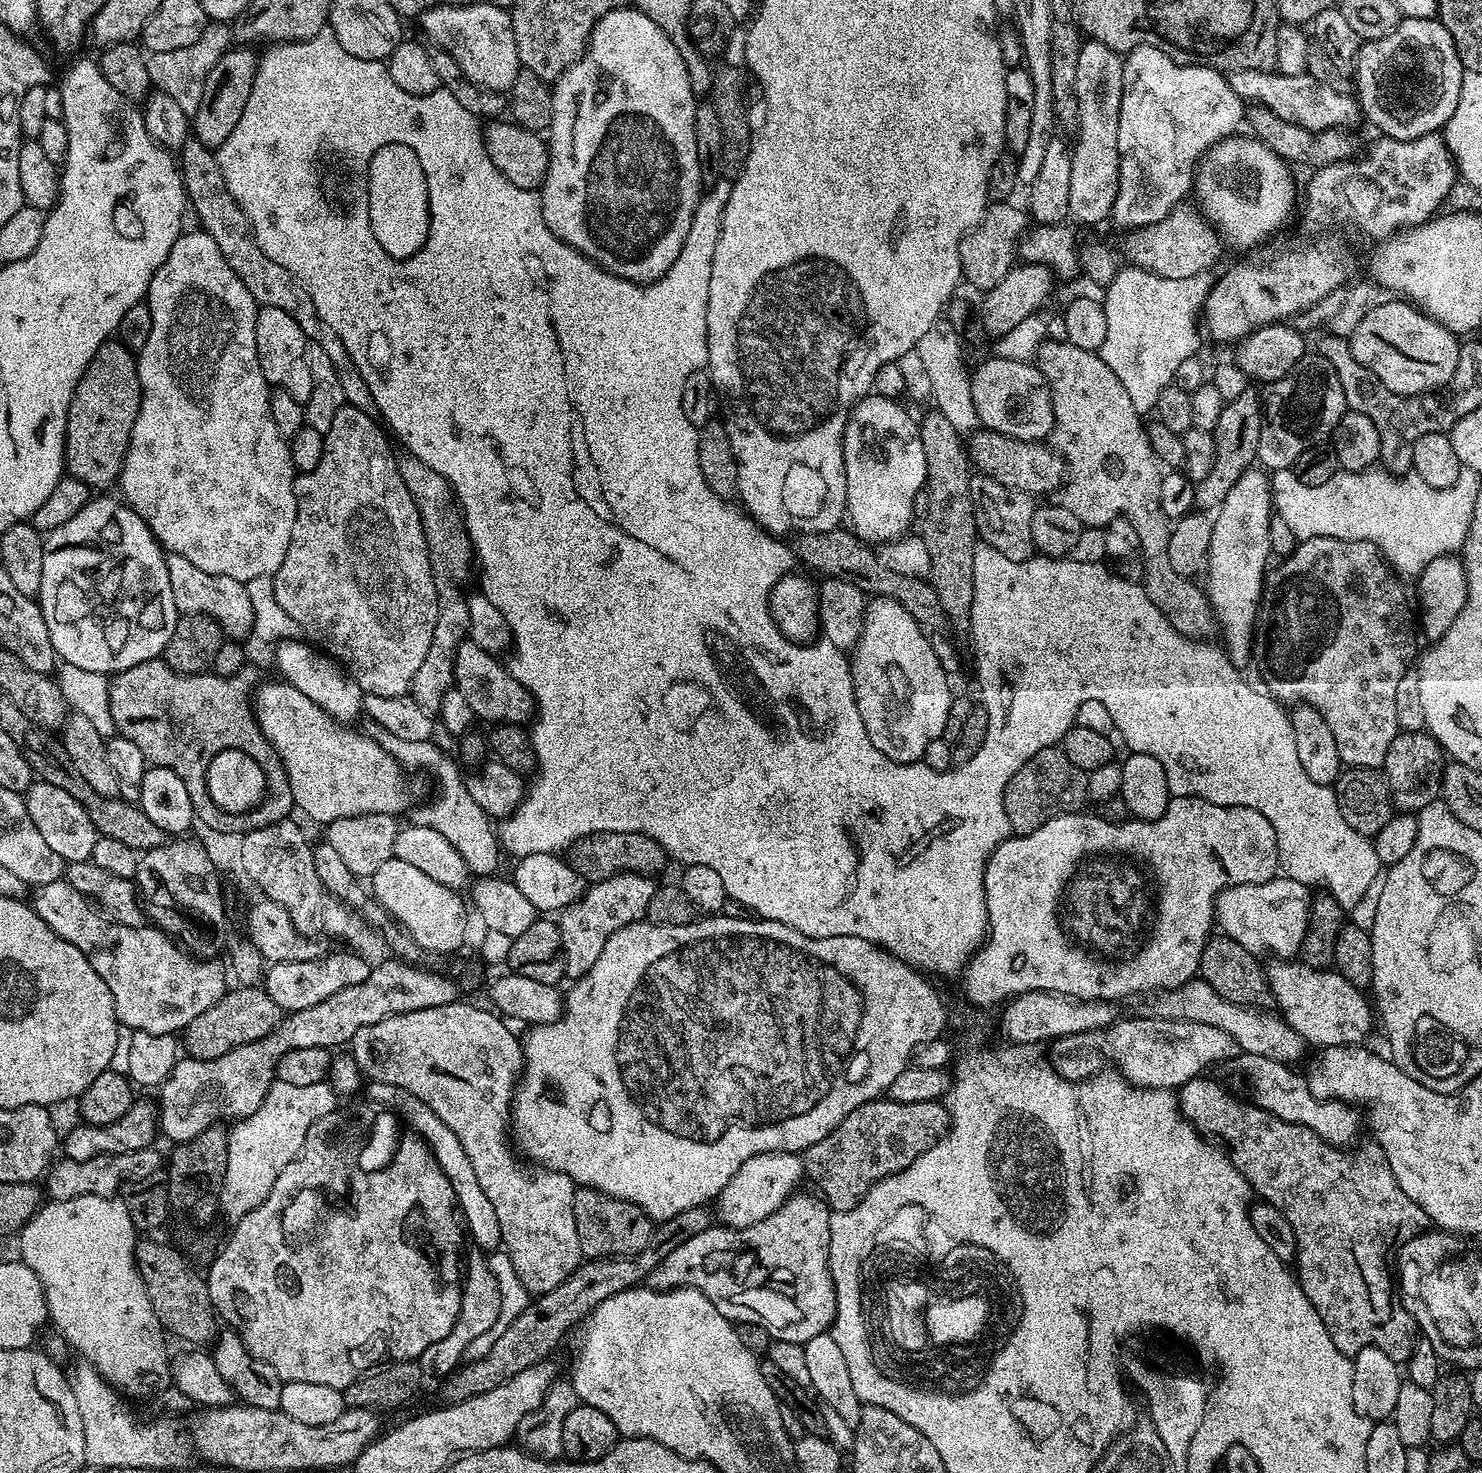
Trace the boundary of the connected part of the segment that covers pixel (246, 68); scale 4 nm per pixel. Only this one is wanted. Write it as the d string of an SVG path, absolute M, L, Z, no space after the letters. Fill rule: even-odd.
M233 46L229 48L218 62L214 62L214 70L206 77L206 86L202 89L202 103L190 118L191 135L202 146L218 150L230 134L234 134L234 126L238 126L238 118L242 118L242 110L246 110L246 102L250 102L252 87L256 81L256 65L258 56L251 47Z

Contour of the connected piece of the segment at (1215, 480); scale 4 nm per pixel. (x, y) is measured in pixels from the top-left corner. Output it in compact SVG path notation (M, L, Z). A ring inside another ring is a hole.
M1248 387L1242 390L1242 394L1238 394L1238 398L1227 401L1222 410L1222 415L1218 417L1218 426L1214 426L1212 437L1214 438L1214 454L1216 461L1214 466L1206 478L1195 481L1196 485L1196 503L1195 507L1201 513L1211 513L1220 507L1220 503L1226 498L1226 494L1230 494L1230 486L1234 486L1234 482L1238 482L1238 478L1249 468L1257 463L1256 455L1258 454L1258 438L1260 437L1260 423L1264 420L1262 411L1262 396L1259 391L1255 392L1255 387Z

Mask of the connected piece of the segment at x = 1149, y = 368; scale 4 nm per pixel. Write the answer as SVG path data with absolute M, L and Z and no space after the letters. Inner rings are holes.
M1124 266L1106 287L1098 355L1114 370L1126 394L1130 394L1130 402L1141 413L1155 409L1159 394L1177 379L1176 371L1195 354L1200 344L1196 324L1198 328L1198 317L1213 283L1208 272L1190 278L1162 278L1143 268Z

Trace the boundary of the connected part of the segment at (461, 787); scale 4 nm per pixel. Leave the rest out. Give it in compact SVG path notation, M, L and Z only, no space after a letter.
M367 716L361 719L360 730L364 736L376 742L378 746L382 746L405 769L411 770L418 766L432 772L436 780L438 798L418 807L410 818L411 823L433 828L448 839L448 842L464 858L471 875L478 878L495 875L499 871L497 868L500 856L502 857L499 837L493 825L491 828L488 815L476 804L468 792L465 775L458 768L459 763L454 758L453 761L433 739L410 741L398 738L395 734L389 733L382 724Z

